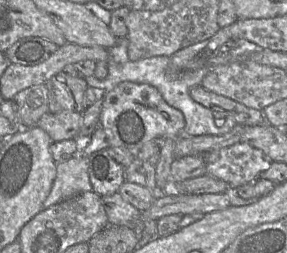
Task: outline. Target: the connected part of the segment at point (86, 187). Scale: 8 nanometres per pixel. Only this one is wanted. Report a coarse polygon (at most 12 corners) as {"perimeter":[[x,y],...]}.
{"perimeter":[[87,156],[57,163],[44,209],[93,191]]}

